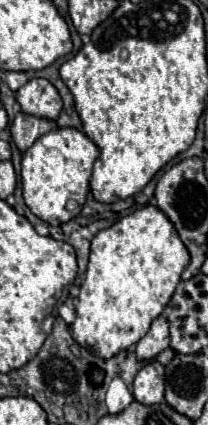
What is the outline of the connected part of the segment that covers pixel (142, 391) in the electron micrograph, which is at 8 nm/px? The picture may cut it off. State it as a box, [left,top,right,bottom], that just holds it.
[134,361,164,405]

